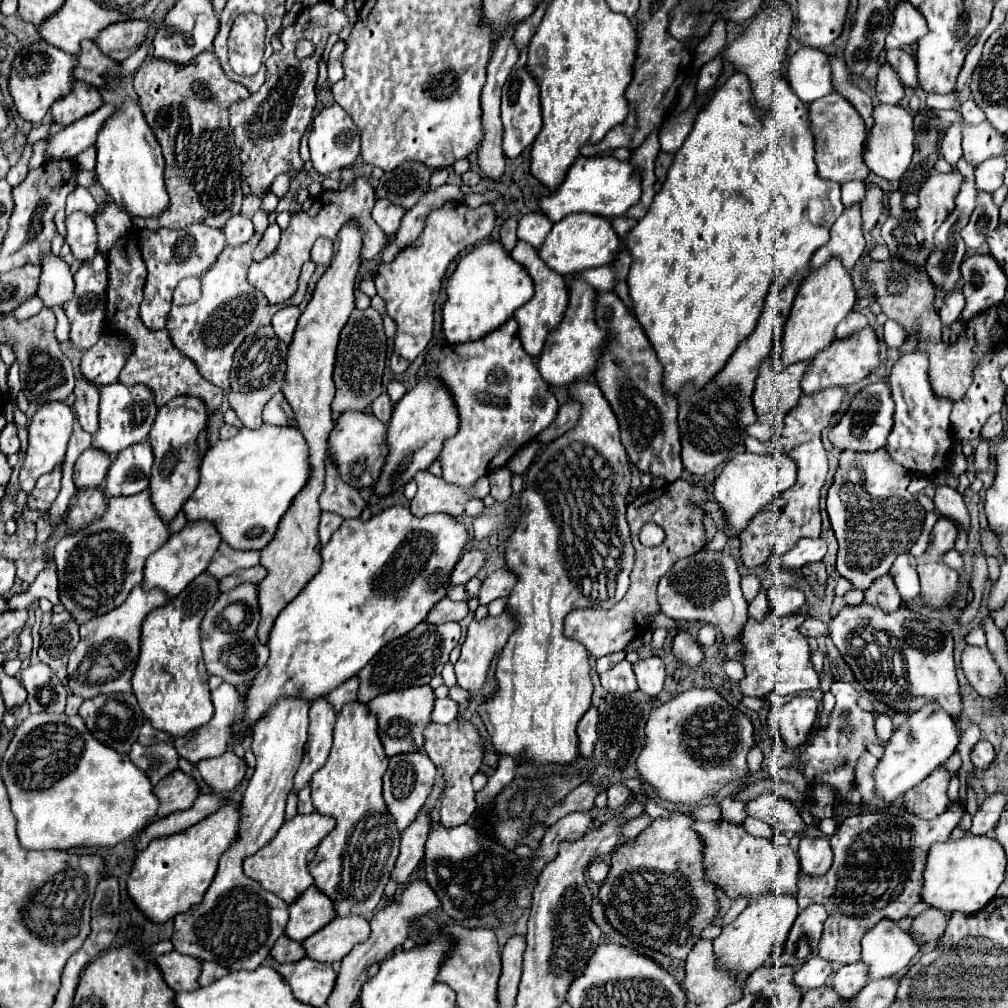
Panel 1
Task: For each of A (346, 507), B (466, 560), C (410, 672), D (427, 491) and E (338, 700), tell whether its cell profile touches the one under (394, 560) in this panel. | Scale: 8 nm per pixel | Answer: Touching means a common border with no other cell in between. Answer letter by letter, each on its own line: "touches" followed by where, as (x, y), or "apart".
A: touches (352, 518)
B: touches (452, 570)
C: touches (386, 644)
D: touches (432, 513)
E: touches (340, 684)

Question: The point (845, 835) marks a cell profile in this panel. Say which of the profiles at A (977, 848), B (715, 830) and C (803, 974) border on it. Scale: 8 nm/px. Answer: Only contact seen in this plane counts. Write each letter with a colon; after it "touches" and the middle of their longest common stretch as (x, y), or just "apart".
A: touches (924, 866)
B: touches (798, 883)
C: touches (824, 960)

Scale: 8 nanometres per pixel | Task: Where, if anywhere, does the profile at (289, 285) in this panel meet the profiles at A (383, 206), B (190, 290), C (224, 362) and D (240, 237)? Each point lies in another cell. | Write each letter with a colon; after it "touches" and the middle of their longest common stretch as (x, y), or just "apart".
A: touches (376, 222)
B: apart
C: touches (258, 289)
D: apart

